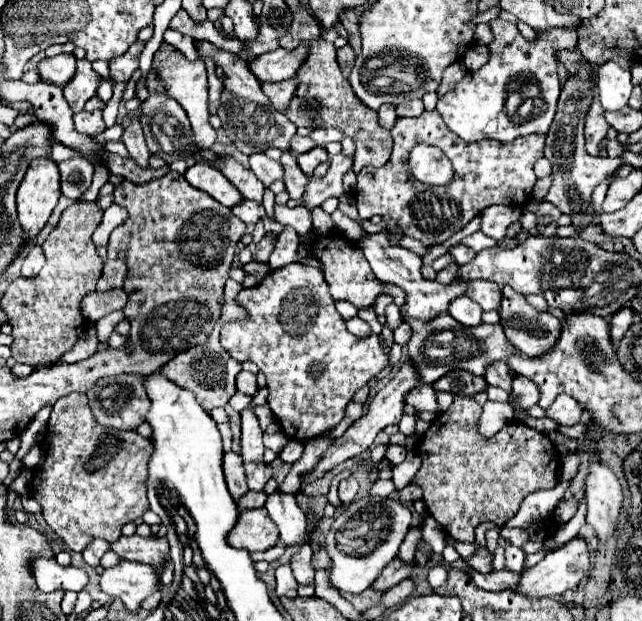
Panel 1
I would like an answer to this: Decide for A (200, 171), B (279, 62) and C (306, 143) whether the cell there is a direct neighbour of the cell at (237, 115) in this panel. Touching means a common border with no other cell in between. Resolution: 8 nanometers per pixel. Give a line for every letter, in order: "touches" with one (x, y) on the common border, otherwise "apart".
A: apart
B: touches (254, 73)
C: touches (291, 145)

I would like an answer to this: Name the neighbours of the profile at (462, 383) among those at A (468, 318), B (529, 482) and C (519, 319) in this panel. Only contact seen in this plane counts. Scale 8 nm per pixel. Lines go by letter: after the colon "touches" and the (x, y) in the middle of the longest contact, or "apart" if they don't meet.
A: apart
B: touches (464, 395)
C: apart

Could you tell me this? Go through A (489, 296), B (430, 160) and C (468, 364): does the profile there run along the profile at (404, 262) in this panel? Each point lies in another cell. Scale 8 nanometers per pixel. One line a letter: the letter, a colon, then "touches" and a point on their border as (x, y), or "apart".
A: touches (467, 288)
B: apart
C: touches (429, 320)

